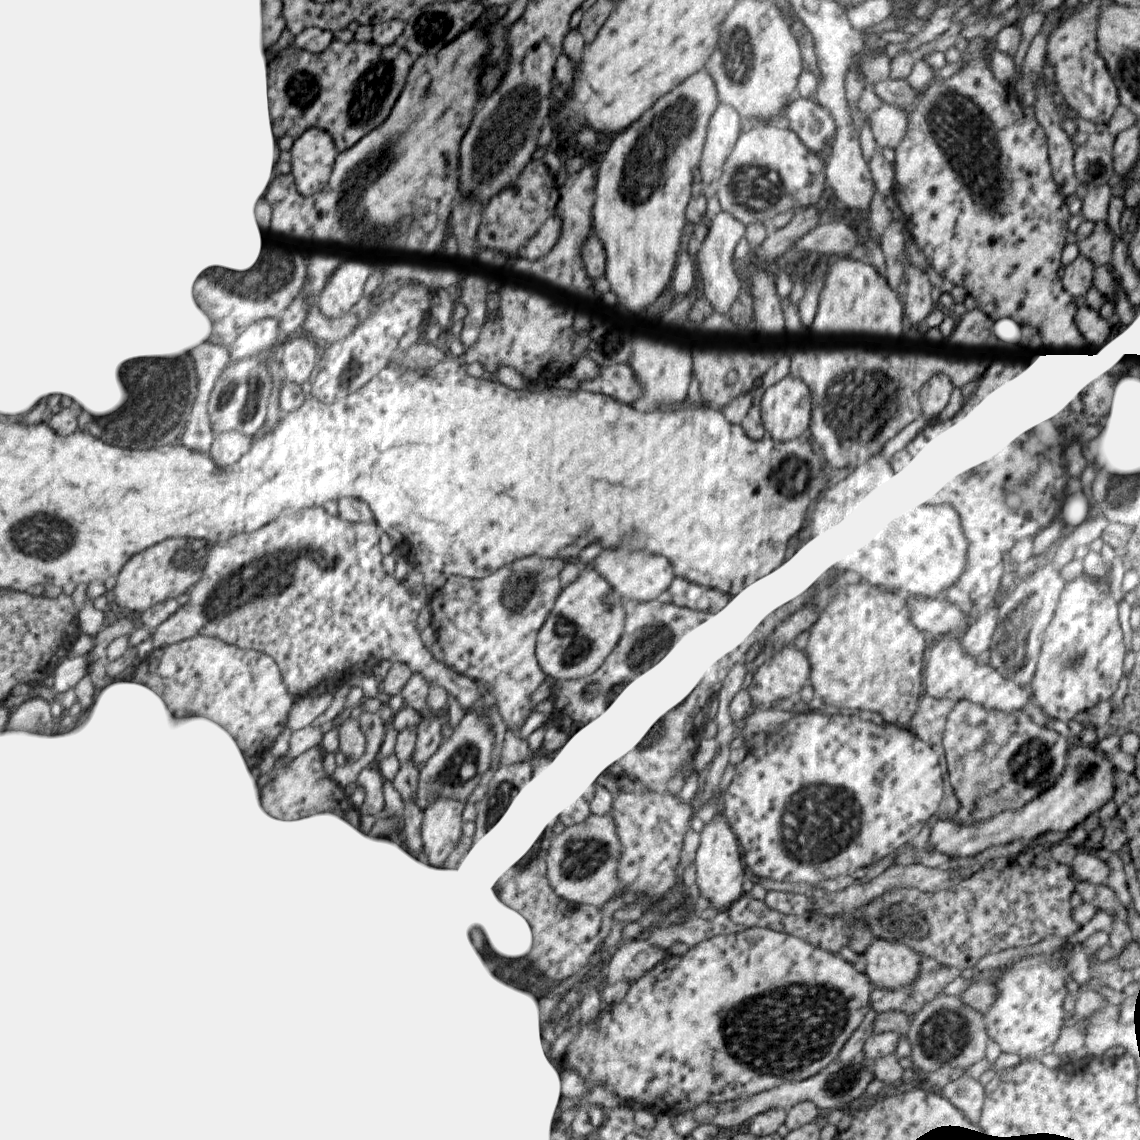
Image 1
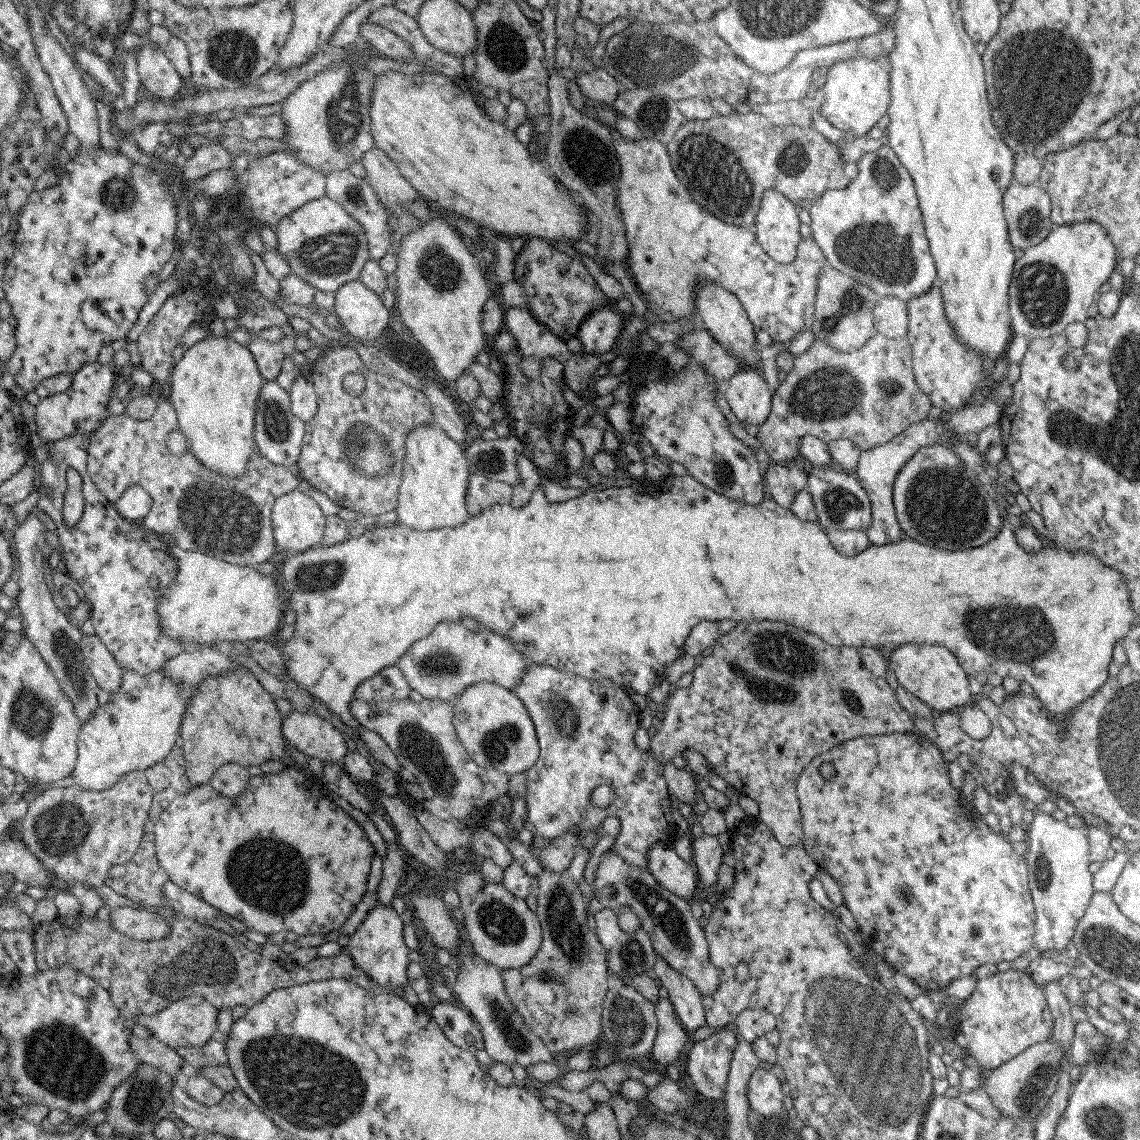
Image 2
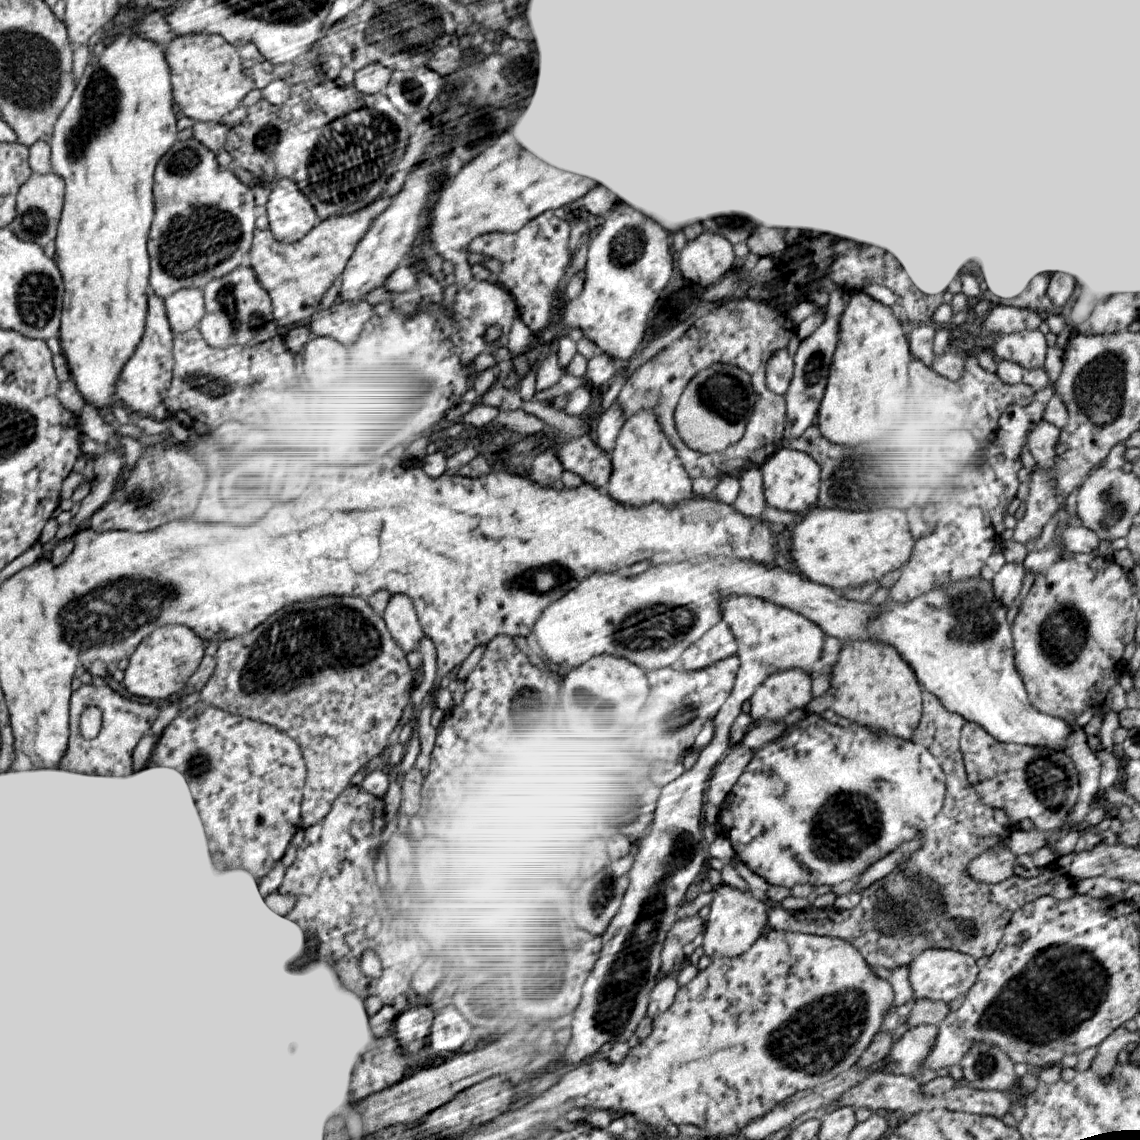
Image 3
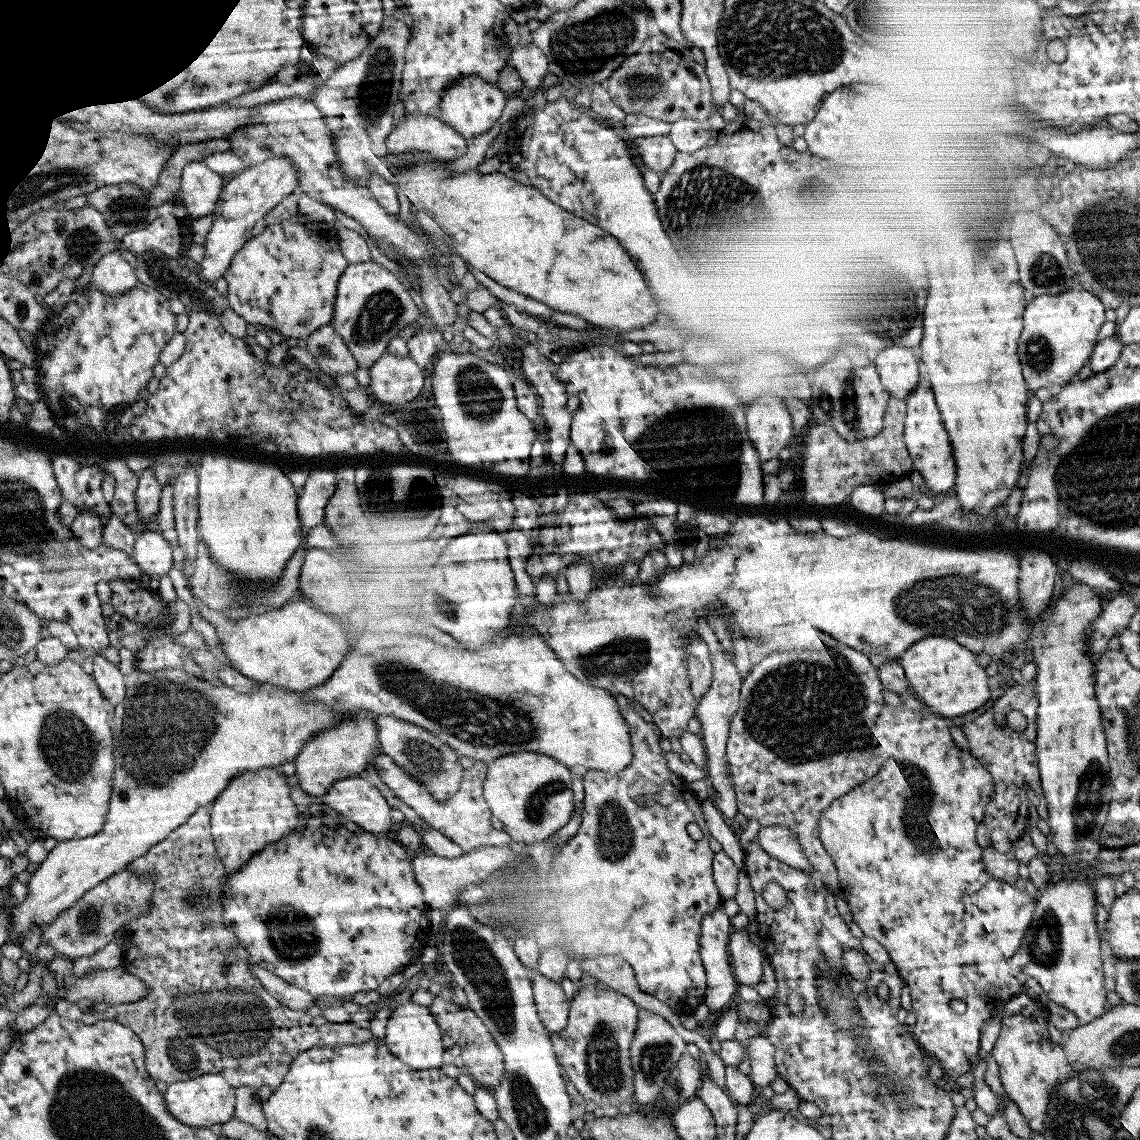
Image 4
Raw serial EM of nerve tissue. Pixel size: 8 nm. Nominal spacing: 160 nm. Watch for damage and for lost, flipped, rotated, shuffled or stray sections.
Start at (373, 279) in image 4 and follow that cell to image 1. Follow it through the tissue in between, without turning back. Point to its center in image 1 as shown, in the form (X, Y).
(769, 169)

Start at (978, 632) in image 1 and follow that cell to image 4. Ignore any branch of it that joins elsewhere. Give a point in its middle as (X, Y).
(112, 680)

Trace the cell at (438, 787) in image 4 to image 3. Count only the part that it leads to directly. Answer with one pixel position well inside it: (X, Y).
(719, 642)

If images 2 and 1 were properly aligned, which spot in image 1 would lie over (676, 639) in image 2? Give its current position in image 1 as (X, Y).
(401, 529)

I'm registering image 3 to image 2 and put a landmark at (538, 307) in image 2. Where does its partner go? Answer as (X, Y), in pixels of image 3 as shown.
(536, 275)

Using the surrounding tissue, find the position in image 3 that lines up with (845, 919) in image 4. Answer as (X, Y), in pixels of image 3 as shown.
(298, 852)

